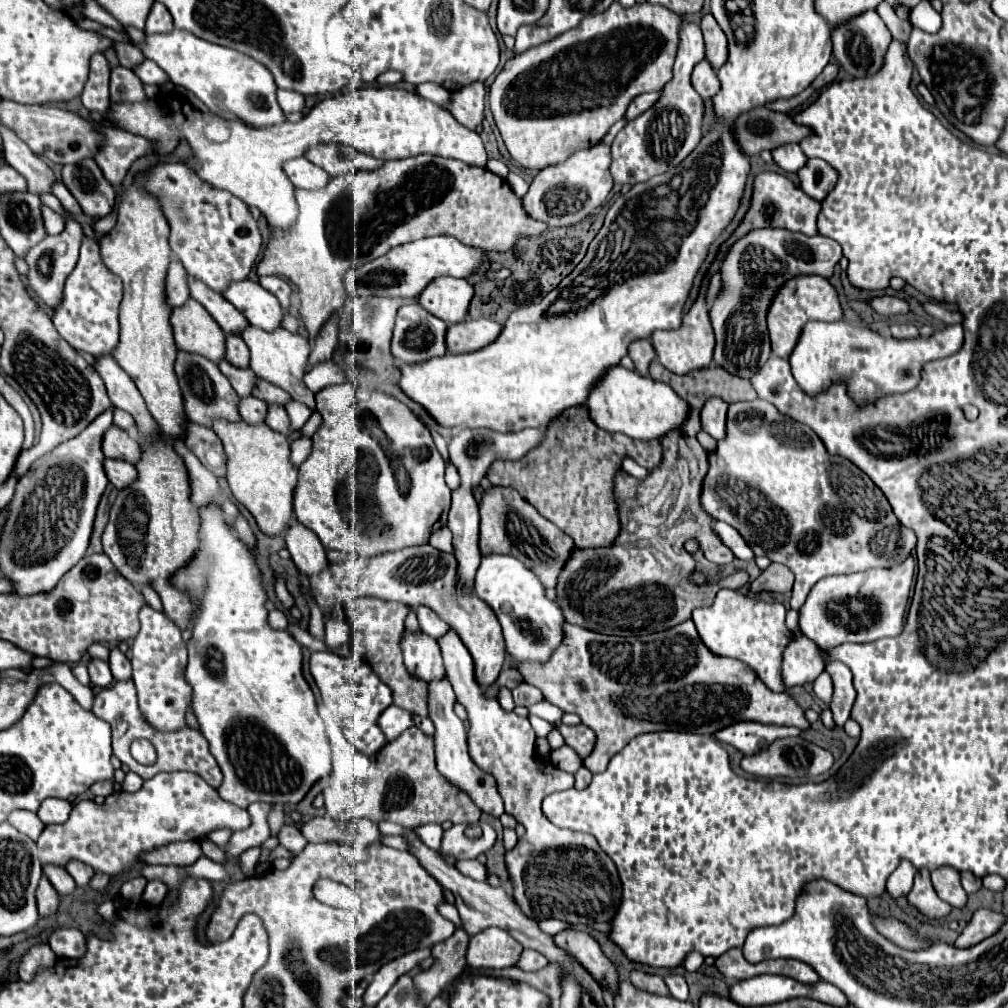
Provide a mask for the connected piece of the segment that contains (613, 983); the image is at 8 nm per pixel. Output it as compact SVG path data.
M566 929L552 937L554 945L566 951L572 959L576 959L600 985L600 989L608 989L614 997L618 995L618 973L610 959L604 957L600 945L584 931Z

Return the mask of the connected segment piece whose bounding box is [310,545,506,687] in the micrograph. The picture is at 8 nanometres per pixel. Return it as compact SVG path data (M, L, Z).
M430 545L400 549L392 553L384 553L372 559L348 559L340 563L328 563L324 571L310 577L310 589L314 593L316 603L324 613L342 611L348 601L356 597L378 597L388 601L406 603L412 609L426 605L434 609L450 627L460 633L462 643L470 651L474 659L474 677L480 687L488 687L498 679L498 673L506 661L504 637L494 613L484 601L478 601L474 593L450 593L454 589L454 555L438 553L438 549Z

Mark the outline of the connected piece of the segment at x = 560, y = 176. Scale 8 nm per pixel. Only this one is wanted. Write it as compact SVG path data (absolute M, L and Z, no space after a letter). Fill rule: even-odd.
M598 143L590 149L582 149L578 153L572 153L566 161L558 165L544 167L538 171L538 175L532 179L528 193L522 197L524 211L536 219L546 223L548 227L562 227L562 225L576 225L584 217L588 217L594 209L598 209L608 193L612 191L612 173L610 173L610 147L604 143Z

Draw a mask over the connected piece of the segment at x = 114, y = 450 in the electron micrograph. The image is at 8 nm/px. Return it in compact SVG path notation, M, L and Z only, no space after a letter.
M110 425L102 435L102 453L106 453L110 459L124 459L134 463L140 457L140 445L130 437L130 433Z

